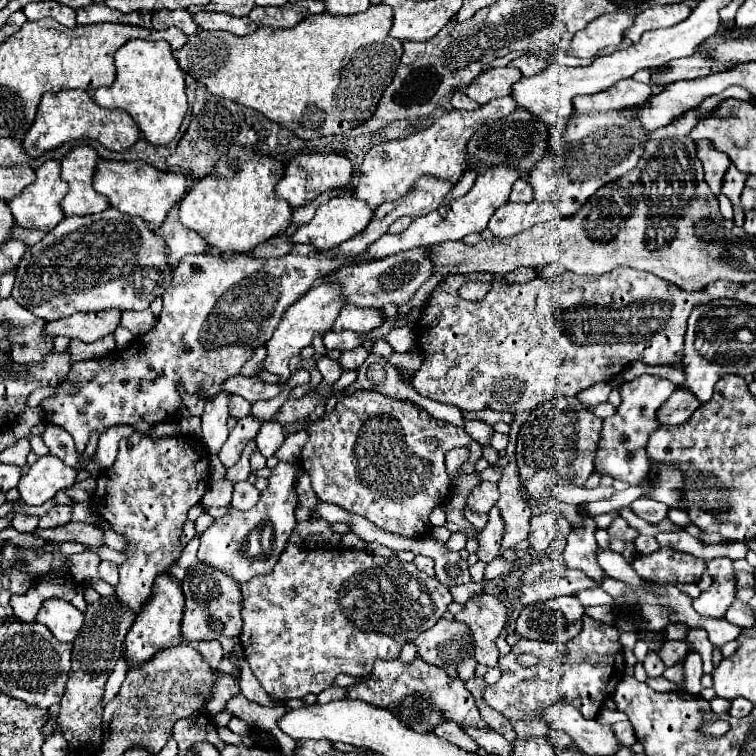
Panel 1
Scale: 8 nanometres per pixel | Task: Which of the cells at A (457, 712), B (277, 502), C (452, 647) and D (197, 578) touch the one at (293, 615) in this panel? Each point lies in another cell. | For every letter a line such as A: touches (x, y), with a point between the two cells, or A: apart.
A: touches (375, 660)
B: touches (272, 567)
C: touches (427, 628)
D: touches (240, 610)

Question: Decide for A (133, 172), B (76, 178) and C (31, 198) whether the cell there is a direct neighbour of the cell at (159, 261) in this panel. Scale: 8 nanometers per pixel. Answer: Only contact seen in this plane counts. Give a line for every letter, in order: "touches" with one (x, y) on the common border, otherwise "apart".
A: touches (133, 215)
B: touches (87, 214)
C: touches (56, 226)

